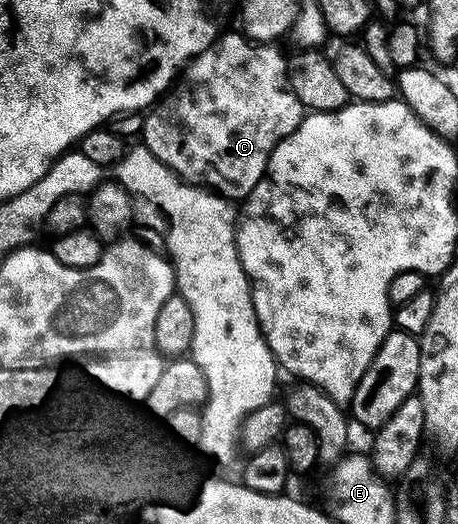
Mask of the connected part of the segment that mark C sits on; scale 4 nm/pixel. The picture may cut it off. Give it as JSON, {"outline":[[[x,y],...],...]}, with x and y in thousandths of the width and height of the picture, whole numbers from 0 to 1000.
{"outline":[[[487,63],[467,86],[445,99],[437,99],[406,124],[395,147],[382,155],[365,177],[345,189],[334,208],[317,219],[306,271],[308,277],[323,282],[323,290],[332,290],[332,298],[341,298],[341,305],[356,309],[400,347],[410,347],[419,355],[456,359],[504,382],[535,382],[544,378],[546,368],[559,359],[559,351],[568,351],[568,344],[581,334],[585,305],[594,298],[603,275],[611,275],[611,267],[620,267],[631,256],[646,252],[646,244],[657,237],[664,223],[664,204],[657,191],[646,183],[646,176],[633,164],[638,118],[635,113],[624,113],[622,99],[611,92],[614,86],[594,80],[555,80],[548,73],[539,73],[535,63],[517,63]]]}

